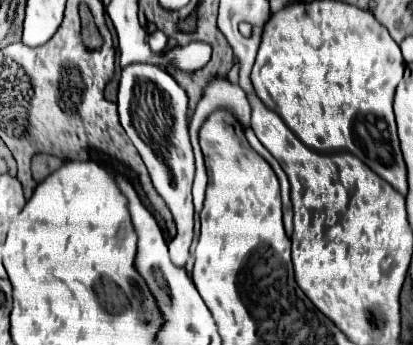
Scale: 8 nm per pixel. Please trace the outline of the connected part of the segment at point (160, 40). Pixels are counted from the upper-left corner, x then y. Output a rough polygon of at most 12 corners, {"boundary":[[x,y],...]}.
{"boundary":[[161,31],[149,35],[151,51],[161,53],[167,37]]}

